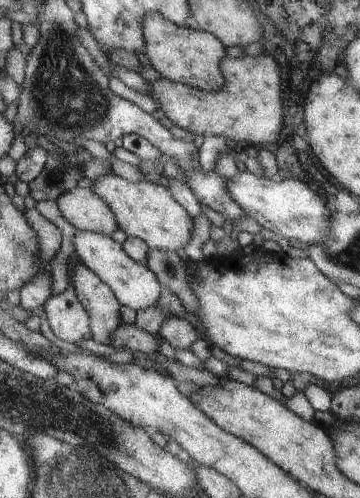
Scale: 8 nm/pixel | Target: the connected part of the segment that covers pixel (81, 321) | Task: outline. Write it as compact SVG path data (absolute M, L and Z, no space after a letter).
M73 285L51 298L43 306L52 332L61 340L67 342L79 342L81 338L92 338L90 327L90 314L86 307L83 306L78 294L75 292Z

